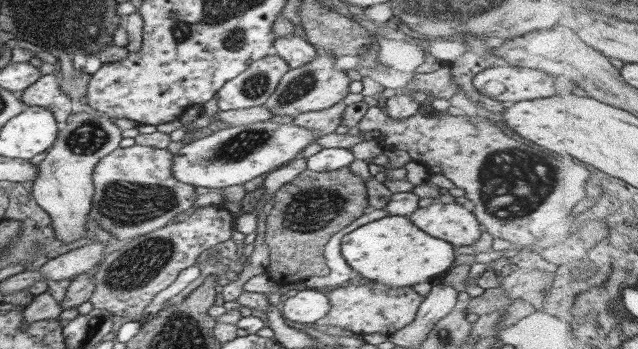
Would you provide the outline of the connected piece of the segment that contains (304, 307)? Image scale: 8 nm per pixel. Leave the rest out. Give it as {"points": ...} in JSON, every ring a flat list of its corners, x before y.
{"points":[[301,286,299,291,288,297,283,302,281,316,290,320,290,322,316,322,328,312,330,304,328,302,325,290,316,291,316,289,304,288]]}

